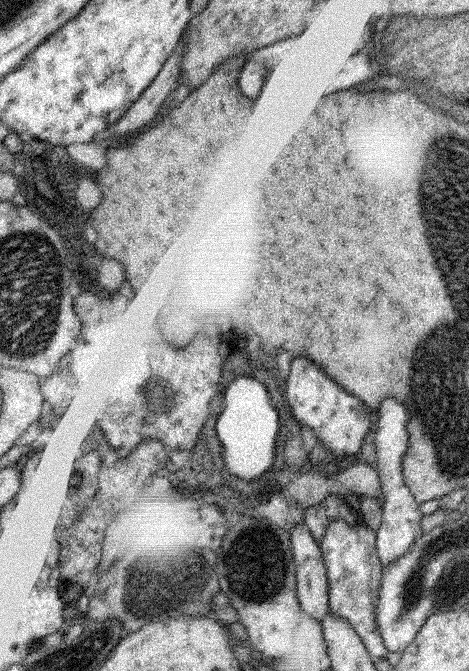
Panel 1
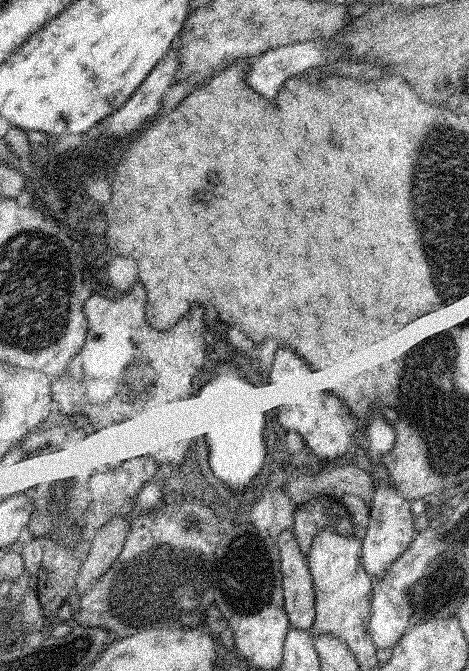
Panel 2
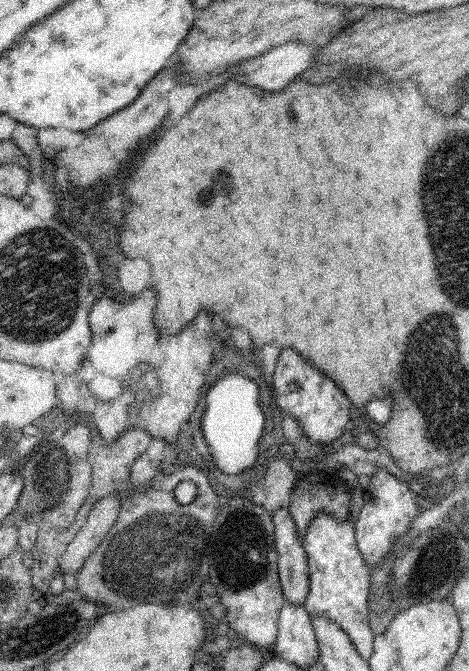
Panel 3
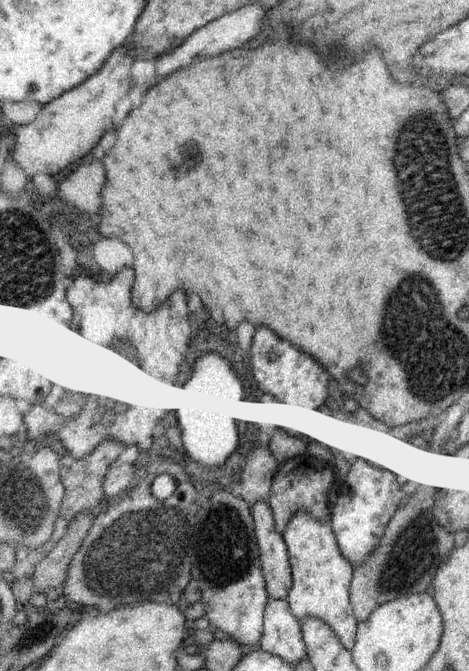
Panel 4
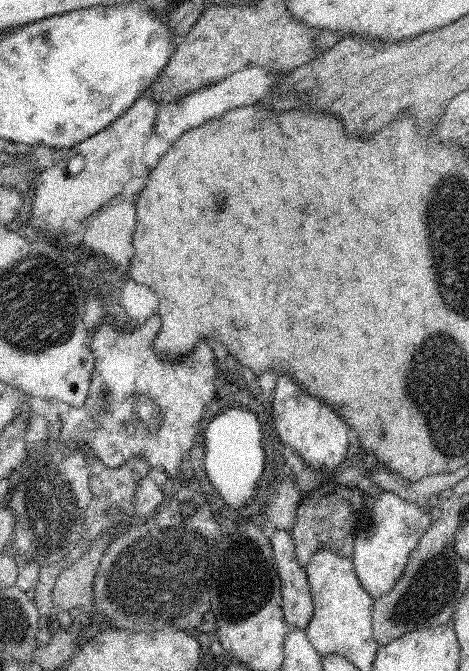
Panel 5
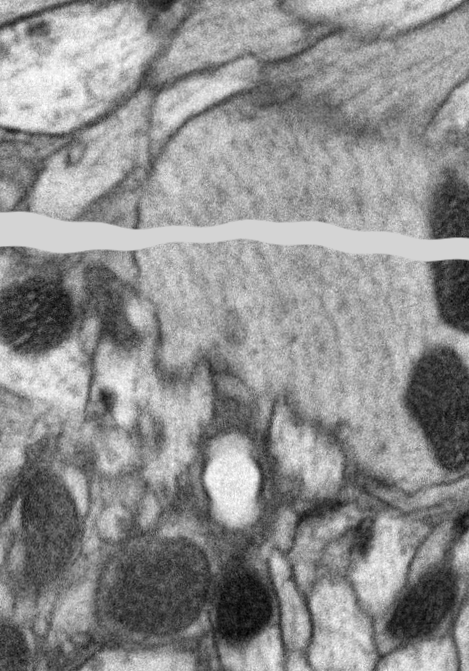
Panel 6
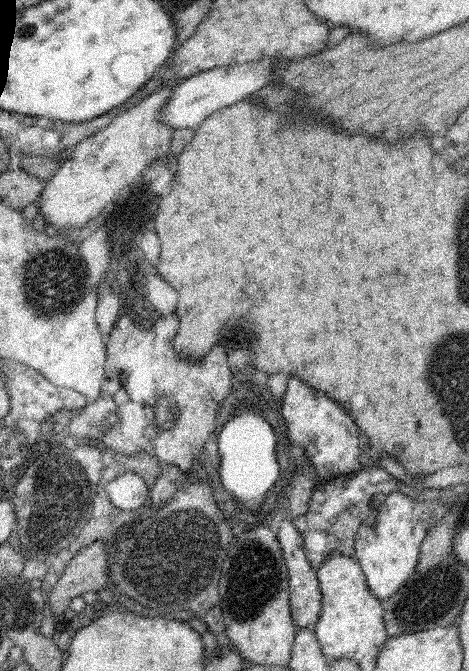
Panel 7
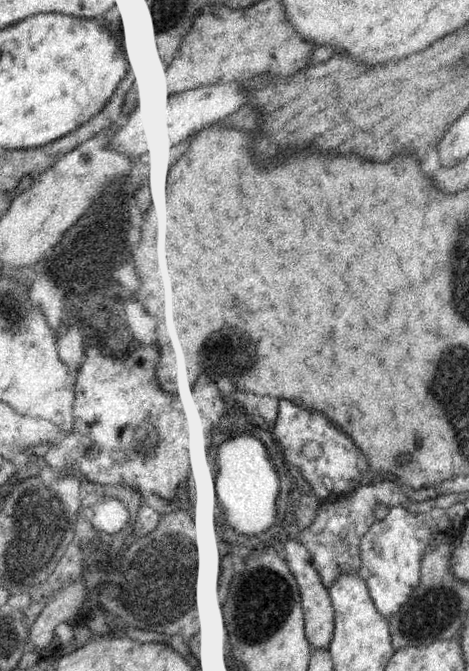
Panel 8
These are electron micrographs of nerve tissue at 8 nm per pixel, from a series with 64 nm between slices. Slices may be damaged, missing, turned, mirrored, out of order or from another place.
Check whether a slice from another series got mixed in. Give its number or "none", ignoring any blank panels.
none

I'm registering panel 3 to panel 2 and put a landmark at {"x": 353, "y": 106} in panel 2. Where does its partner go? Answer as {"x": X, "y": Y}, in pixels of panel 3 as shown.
{"x": 361, "y": 104}

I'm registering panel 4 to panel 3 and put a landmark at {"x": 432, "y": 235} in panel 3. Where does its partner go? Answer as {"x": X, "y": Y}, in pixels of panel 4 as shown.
{"x": 402, "y": 194}

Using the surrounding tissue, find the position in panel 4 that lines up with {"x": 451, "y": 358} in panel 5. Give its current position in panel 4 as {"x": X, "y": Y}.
{"x": 430, "y": 301}

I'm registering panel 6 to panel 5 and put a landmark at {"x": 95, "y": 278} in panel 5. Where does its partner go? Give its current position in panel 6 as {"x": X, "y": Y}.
{"x": 94, "y": 288}

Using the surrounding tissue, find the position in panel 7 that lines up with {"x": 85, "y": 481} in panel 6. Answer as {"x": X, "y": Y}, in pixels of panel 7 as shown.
{"x": 98, "y": 453}

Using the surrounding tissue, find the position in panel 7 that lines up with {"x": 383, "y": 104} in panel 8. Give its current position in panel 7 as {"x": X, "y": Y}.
{"x": 390, "y": 94}

